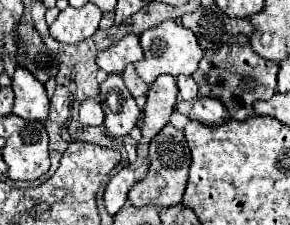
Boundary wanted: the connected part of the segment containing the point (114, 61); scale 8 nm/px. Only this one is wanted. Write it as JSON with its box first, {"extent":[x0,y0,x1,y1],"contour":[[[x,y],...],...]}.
{"extent":[96,35,142,73],"contour":[[[126,35],[108,49],[100,51],[96,63],[106,73],[122,73],[128,63],[136,63],[142,59],[142,49],[136,35]]]}

